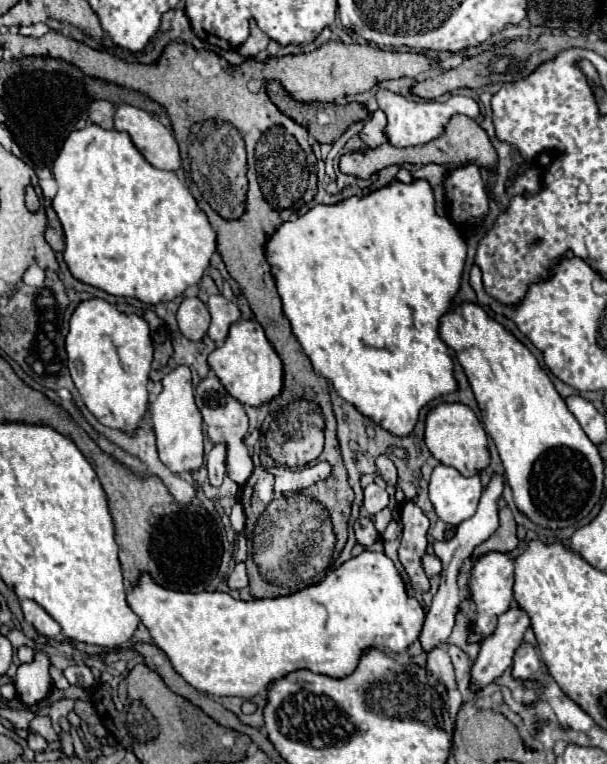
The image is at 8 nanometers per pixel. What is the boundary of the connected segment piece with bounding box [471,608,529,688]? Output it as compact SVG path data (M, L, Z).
M511 608L499 618L495 632L483 640L481 652L471 668L475 688L483 688L483 684L497 680L503 670L511 666L513 654L523 642L523 634L527 628L529 618L519 608Z

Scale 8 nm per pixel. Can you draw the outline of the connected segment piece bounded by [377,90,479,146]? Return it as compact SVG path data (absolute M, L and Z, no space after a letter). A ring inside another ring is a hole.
M379 90L377 92L377 102L379 108L387 114L387 128L385 134L389 138L391 144L395 146L415 146L415 144L425 144L427 140L433 140L435 136L443 134L443 126L445 122L453 116L453 114L469 114L471 118L475 118L479 114L479 106L475 100L467 98L467 96L451 96L445 102L413 102L407 100L401 94L393 94L389 90Z

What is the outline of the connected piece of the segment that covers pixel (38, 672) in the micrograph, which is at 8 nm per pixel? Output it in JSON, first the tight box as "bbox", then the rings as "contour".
{"bbox":[15,652,53,706],"contour":[[[35,652],[33,660],[27,664],[21,664],[15,674],[15,690],[17,698],[25,706],[33,706],[49,696],[53,690],[53,678],[49,674],[51,660],[43,652]]]}

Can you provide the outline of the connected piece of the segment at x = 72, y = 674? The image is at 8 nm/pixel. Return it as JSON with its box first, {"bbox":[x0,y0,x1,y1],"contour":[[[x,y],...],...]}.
{"bbox":[63,664,95,688],"contour":[[[73,664],[67,670],[63,670],[63,674],[69,680],[69,684],[77,684],[83,688],[91,688],[95,682],[95,676],[91,674],[91,670],[85,664]]]}

